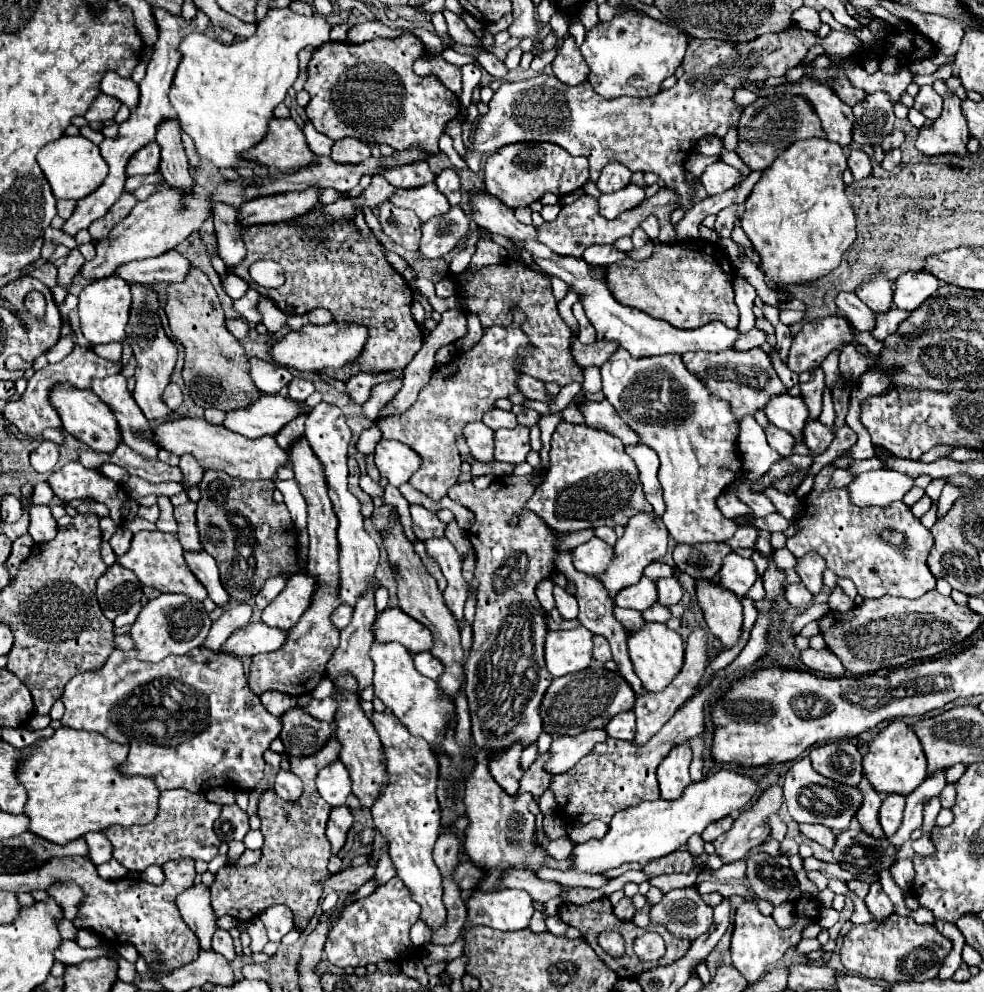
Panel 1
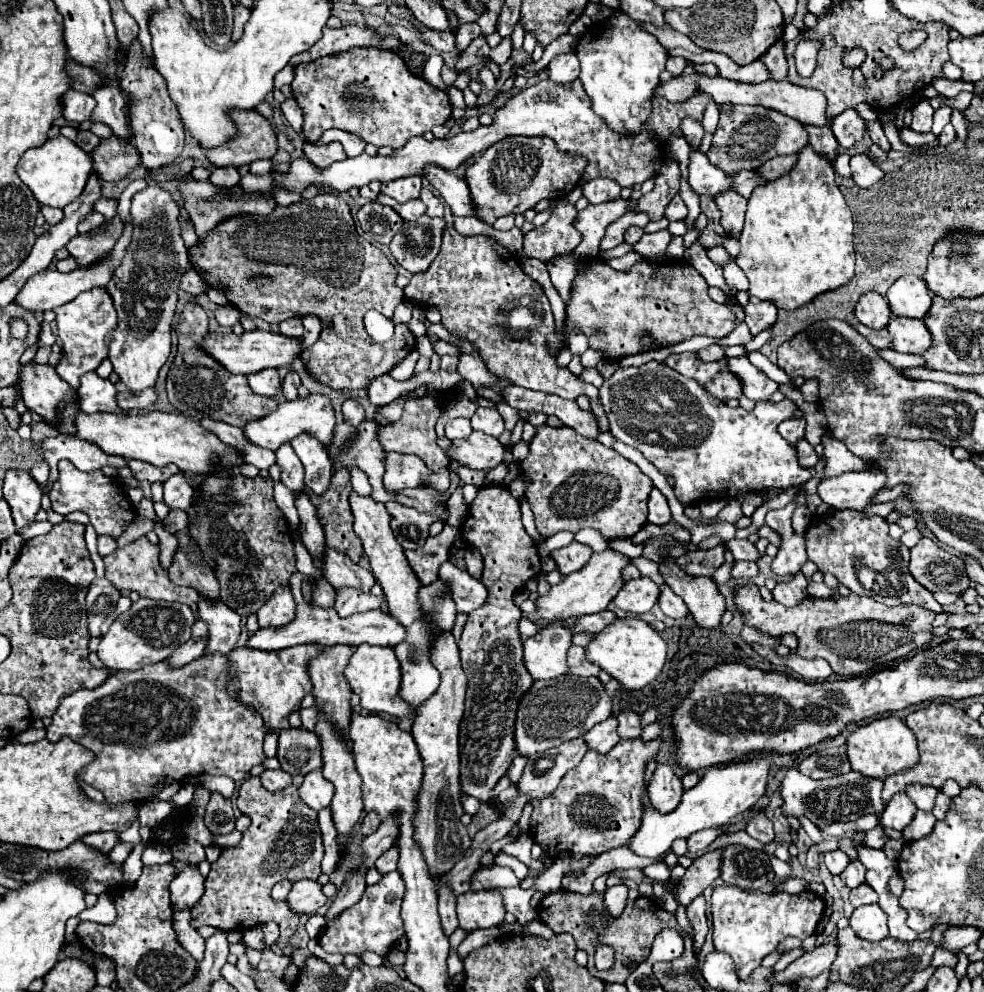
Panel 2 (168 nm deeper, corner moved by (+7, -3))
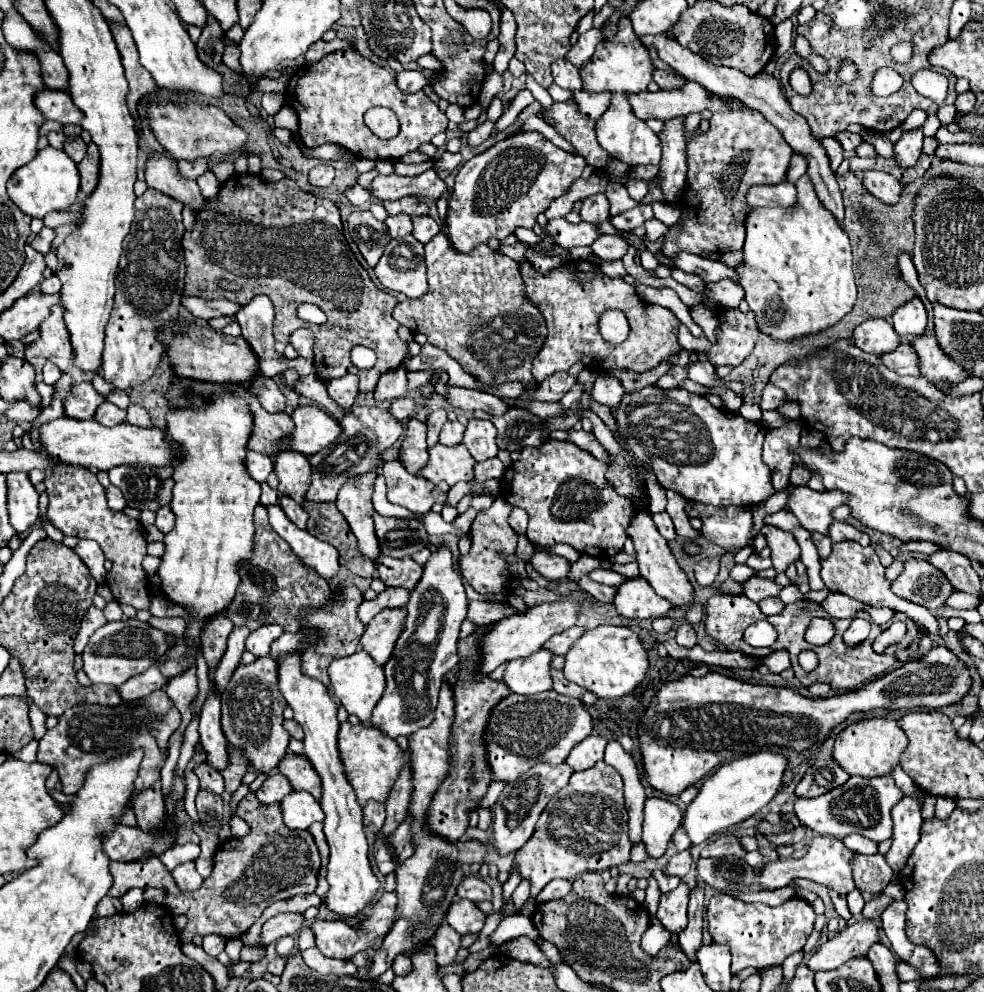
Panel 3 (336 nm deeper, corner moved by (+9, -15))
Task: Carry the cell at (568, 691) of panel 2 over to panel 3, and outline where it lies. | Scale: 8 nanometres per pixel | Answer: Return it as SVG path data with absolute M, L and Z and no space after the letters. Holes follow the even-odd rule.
M556 690L536 696L510 694L492 710L492 718L488 720L488 760L492 758L494 780L514 782L536 762L564 762L570 750L590 736L592 730L592 716L580 698L564 696Z

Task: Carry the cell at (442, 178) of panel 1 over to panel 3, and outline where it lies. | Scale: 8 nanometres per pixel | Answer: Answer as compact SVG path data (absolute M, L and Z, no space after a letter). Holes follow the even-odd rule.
M422 214L422 216L412 216L412 222L414 222L414 238L420 240L422 244L430 242L438 232L440 232L440 226L438 222L430 216L430 214Z

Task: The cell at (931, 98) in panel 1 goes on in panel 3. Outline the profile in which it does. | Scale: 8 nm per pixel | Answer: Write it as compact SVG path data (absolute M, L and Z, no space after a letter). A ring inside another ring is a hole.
M914 128L902 134L902 138L894 144L894 152L896 152L896 160L902 168L914 166L916 160L922 154L922 140L924 140L924 132L922 128Z

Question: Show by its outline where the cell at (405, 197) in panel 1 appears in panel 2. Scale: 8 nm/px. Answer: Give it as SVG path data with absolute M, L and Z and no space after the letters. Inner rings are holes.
M380 194L380 196L378 196L378 202L390 206L390 208L394 208L394 210L400 214L400 218L402 218L404 222L418 220L418 218L426 212L426 208L424 208L424 204L422 204L420 200L410 200L410 202L406 202L406 204L398 204L398 202L394 202L390 196Z

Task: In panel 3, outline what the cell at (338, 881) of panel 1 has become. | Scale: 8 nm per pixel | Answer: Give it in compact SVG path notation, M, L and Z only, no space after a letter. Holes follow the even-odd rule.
M284 912L284 914L276 914L274 918L270 918L264 926L262 926L262 944L270 944L282 936L294 936L304 924L304 914L298 912Z

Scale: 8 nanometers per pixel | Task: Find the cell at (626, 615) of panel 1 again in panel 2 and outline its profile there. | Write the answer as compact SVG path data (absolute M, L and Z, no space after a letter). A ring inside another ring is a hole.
M602 610L602 612L596 612L596 614L580 616L574 626L568 626L568 630L570 630L572 634L580 634L580 632L592 632L592 634L596 634L596 632L600 632L602 628L606 628L614 618L616 618L614 612Z

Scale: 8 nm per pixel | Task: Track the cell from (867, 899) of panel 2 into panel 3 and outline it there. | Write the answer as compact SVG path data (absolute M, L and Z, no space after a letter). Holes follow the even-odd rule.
M884 894L880 898L876 898L876 900L870 900L870 902L866 902L866 906L862 910L862 916L866 920L878 920L880 918L880 912L884 910L884 904L890 904L890 902L892 902L892 898L888 898Z

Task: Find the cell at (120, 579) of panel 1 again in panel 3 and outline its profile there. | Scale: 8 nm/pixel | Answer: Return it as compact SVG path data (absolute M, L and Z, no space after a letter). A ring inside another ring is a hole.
M90 606L90 608L86 610L86 614L84 614L84 618L82 618L80 632L78 632L76 640L74 640L74 650L76 650L76 654L82 654L82 650L86 648L86 644L88 644L88 640L90 640L90 636L92 636L98 628L102 628L106 622L108 622L108 620L106 620L106 616L104 616L104 612L102 612L100 608Z

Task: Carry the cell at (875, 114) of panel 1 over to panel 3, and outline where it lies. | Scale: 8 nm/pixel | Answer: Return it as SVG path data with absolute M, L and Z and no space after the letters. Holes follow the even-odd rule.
M822 138L820 140L824 144L824 150L828 152L828 158L832 160L832 170L836 170L840 166L840 162L844 160L844 148L836 138Z

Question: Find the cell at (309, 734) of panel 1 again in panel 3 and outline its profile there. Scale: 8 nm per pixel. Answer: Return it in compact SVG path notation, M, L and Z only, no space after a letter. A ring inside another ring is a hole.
M288 752L284 756L284 760L280 760L280 764L278 764L278 772L290 780L294 790L306 790L316 800L320 800L320 794L322 794L320 776L316 774L312 764L302 754Z

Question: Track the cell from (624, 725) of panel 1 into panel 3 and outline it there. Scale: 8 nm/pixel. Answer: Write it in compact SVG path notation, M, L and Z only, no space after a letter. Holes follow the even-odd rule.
M592 734L588 736L588 740L582 740L568 756L568 764L574 768L574 770L588 770L592 768L596 762L600 762L604 758L604 748L606 748L608 740L598 736L598 734Z

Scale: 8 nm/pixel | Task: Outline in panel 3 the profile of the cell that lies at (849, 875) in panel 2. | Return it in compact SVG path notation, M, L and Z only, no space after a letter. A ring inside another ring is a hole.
M854 888L850 894L848 894L848 908L852 914L860 914L862 912L862 906L864 906L864 898L862 894Z

